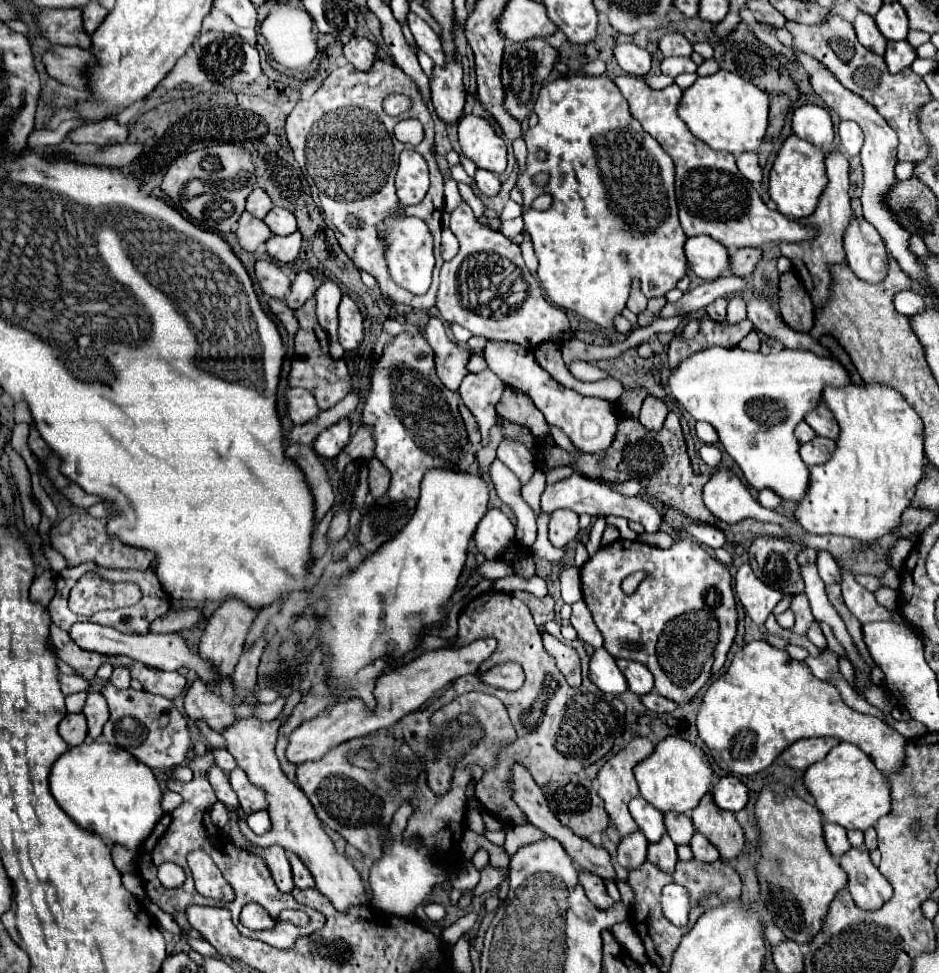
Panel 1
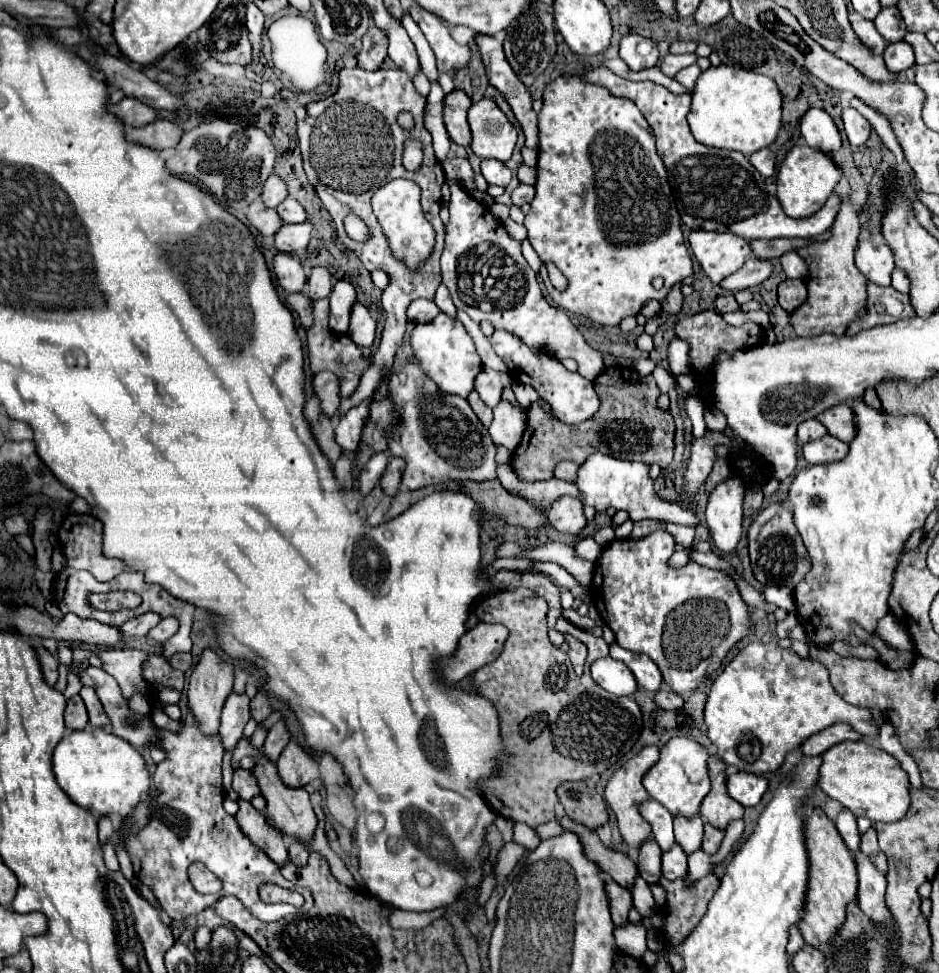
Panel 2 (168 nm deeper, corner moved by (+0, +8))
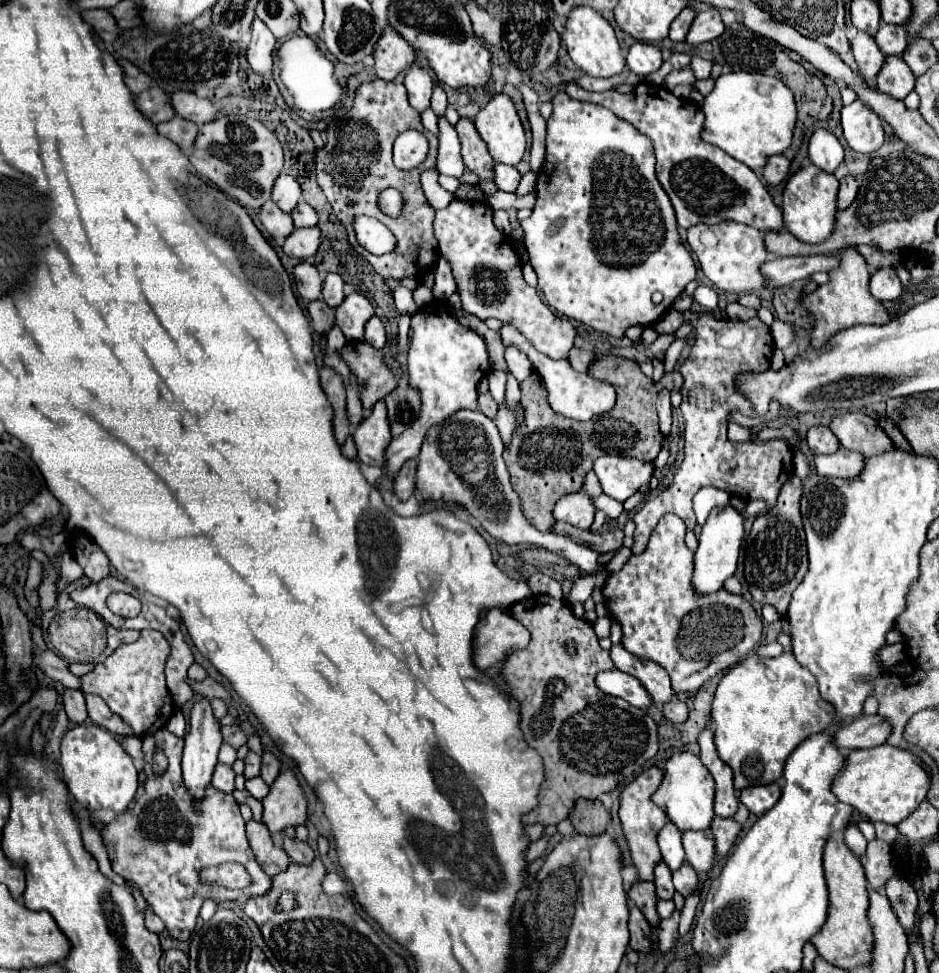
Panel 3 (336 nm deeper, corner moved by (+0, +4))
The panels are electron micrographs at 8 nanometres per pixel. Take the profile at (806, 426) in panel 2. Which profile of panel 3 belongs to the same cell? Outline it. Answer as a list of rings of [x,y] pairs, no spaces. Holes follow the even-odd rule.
[[[811,427],[807,431],[807,445],[813,453],[833,453],[839,449],[837,437],[831,433],[829,427]]]

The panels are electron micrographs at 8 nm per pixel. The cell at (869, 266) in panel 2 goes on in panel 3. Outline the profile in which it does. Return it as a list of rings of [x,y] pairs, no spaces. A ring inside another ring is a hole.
[[[879,267],[871,273],[869,279],[869,289],[871,295],[877,301],[891,301],[891,299],[899,299],[903,293],[903,285],[895,273],[895,267]]]

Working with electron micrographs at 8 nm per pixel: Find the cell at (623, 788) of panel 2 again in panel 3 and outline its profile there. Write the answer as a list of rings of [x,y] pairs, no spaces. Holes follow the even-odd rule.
[[[653,765],[653,767],[645,769],[641,775],[637,775],[619,795],[619,819],[621,819],[625,839],[627,839],[627,847],[629,847],[633,865],[639,871],[639,877],[645,881],[653,881],[651,871],[653,871],[655,863],[661,859],[661,853],[657,847],[657,833],[663,827],[663,823],[667,821],[667,815],[663,815],[663,811],[651,801],[651,795],[659,787],[661,779],[663,779],[663,771],[657,765]]]

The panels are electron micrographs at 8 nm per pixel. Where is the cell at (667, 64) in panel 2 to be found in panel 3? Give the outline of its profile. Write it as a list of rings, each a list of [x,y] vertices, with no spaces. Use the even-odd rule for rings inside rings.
[[[683,67],[683,69],[671,71],[671,73],[665,77],[663,87],[667,87],[667,89],[671,91],[671,89],[673,89],[675,85],[679,85],[679,83],[687,83],[687,85],[693,85],[693,83],[695,83],[695,73],[693,73],[691,67]]]

